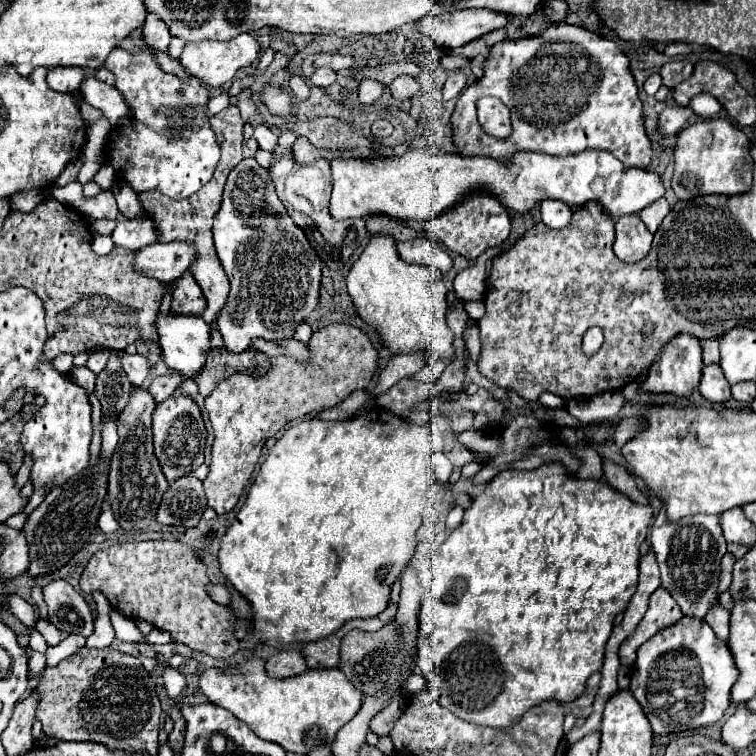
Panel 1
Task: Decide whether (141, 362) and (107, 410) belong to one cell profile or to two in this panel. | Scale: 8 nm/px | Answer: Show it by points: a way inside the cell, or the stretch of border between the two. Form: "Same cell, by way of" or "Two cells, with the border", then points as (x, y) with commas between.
Two cells, with the border (124, 353), (124, 355), (120, 358), (122, 372), (126, 373), (126, 376), (129, 378), (129, 381), (131, 382), (131, 385), (134, 388)

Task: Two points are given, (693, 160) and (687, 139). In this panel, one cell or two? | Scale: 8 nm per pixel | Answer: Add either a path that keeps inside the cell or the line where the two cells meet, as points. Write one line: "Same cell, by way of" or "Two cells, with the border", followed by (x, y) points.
Same cell, by way of (693, 148)

